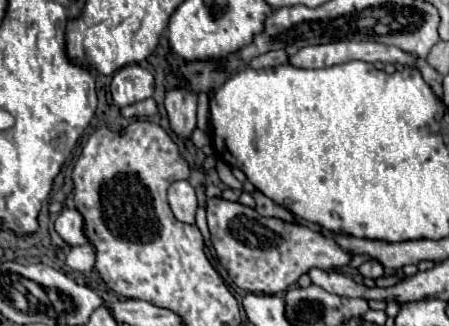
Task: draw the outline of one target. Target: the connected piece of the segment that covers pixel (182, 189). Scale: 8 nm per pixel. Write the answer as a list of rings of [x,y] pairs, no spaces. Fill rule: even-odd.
[[[176,181],[176,183],[172,183],[170,189],[168,189],[168,201],[170,201],[172,213],[174,213],[174,217],[178,221],[190,223],[190,225],[196,223],[198,201],[196,201],[194,187],[188,181]]]

